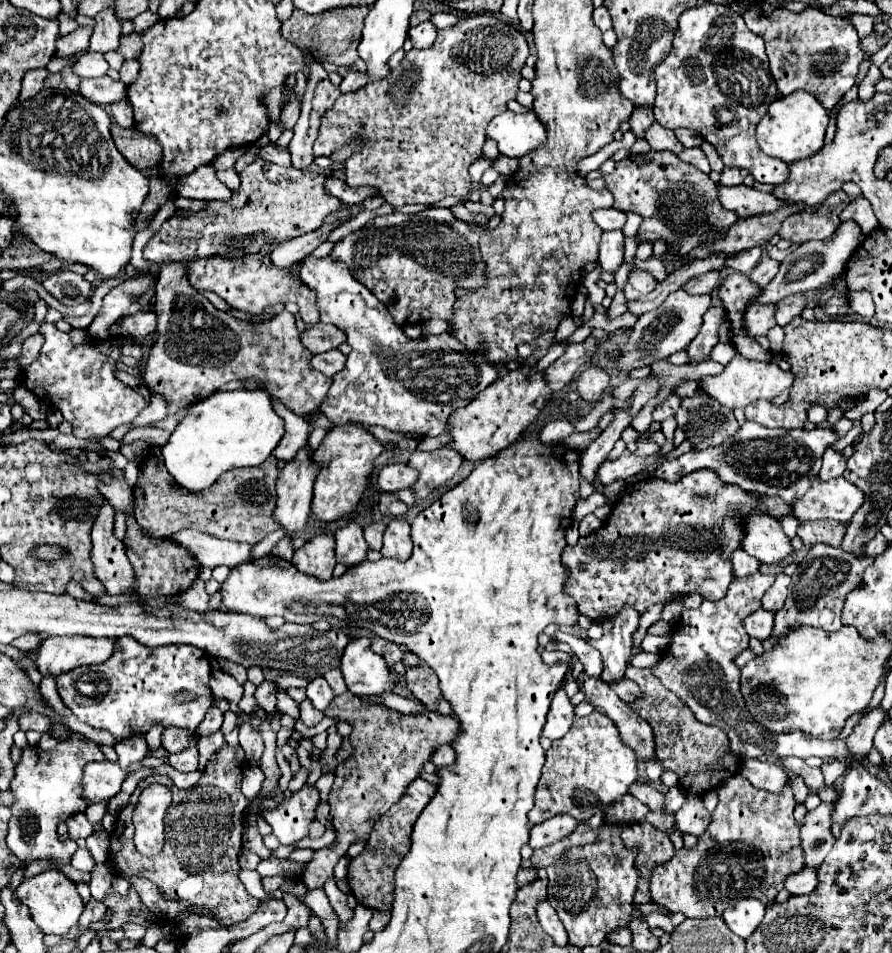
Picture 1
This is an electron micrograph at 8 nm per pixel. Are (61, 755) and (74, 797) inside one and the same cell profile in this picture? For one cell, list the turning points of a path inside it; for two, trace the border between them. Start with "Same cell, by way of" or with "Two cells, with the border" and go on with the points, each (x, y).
Same cell, by way of (69, 796)

